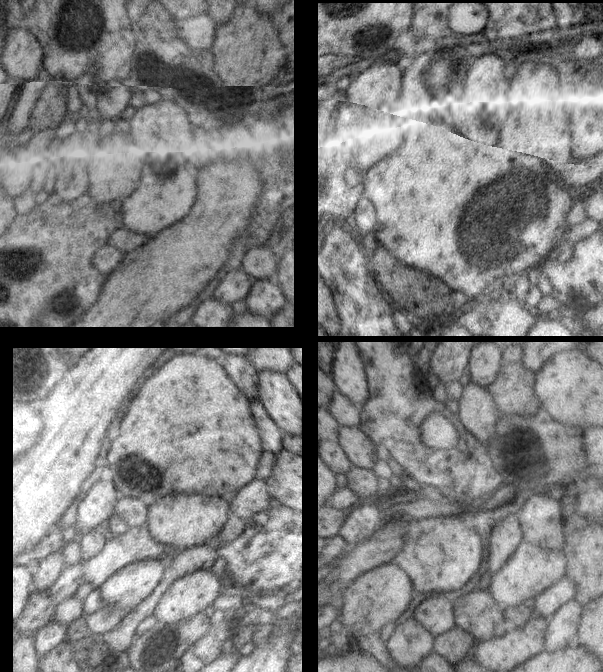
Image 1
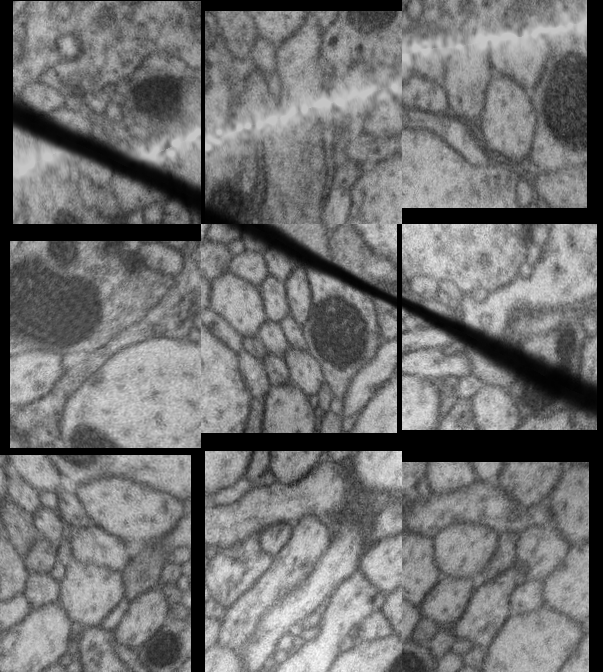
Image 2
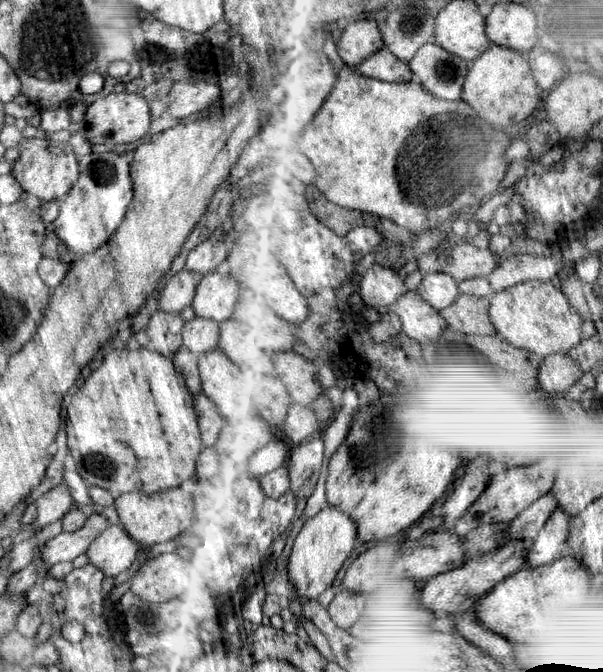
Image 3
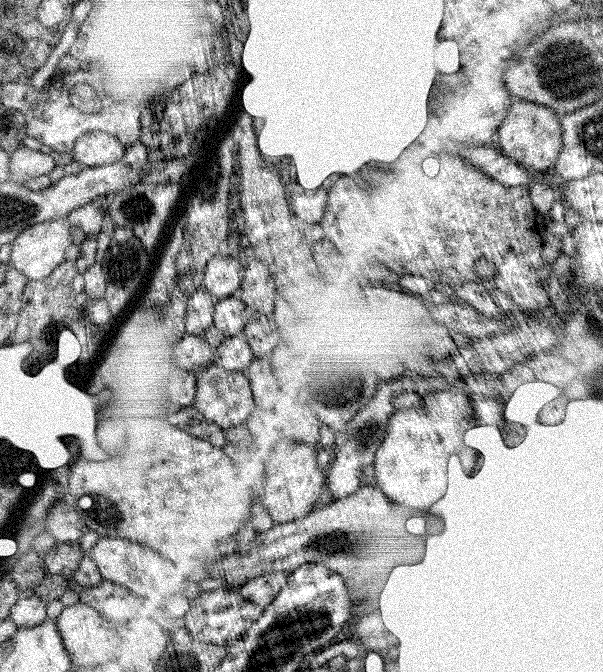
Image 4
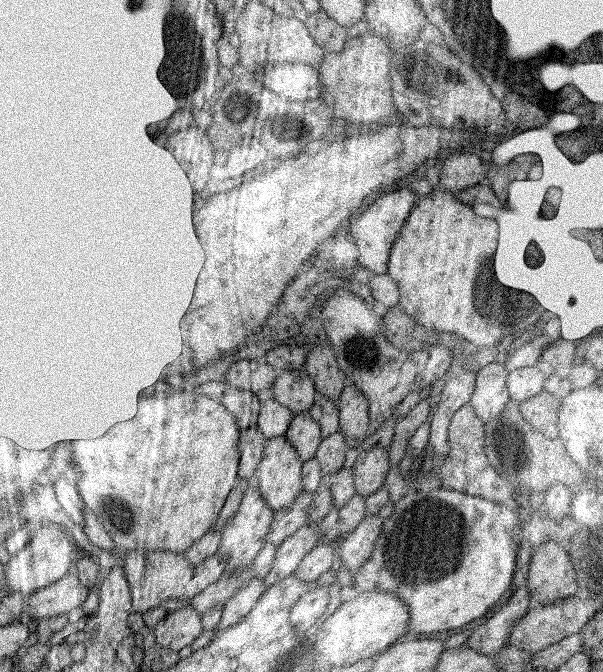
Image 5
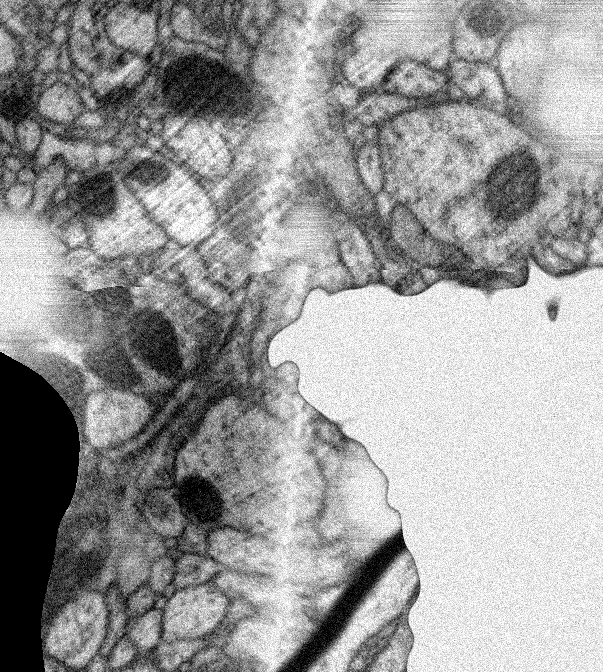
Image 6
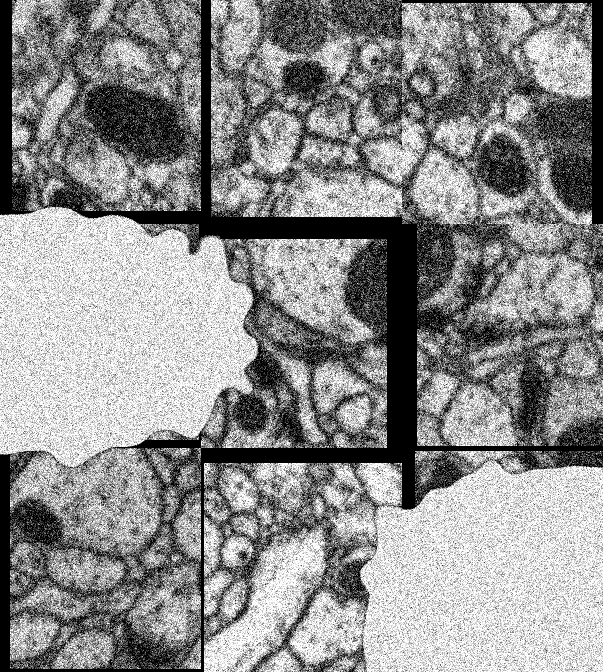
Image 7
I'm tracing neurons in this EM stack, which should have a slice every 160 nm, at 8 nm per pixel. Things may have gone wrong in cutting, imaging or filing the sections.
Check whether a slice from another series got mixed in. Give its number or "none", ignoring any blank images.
none

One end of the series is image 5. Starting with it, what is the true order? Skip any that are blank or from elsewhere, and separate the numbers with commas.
5, 3, 1, 7, 6, 2, 4

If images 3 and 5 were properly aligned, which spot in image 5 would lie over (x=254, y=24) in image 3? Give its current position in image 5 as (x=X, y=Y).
(x=345, y=110)

